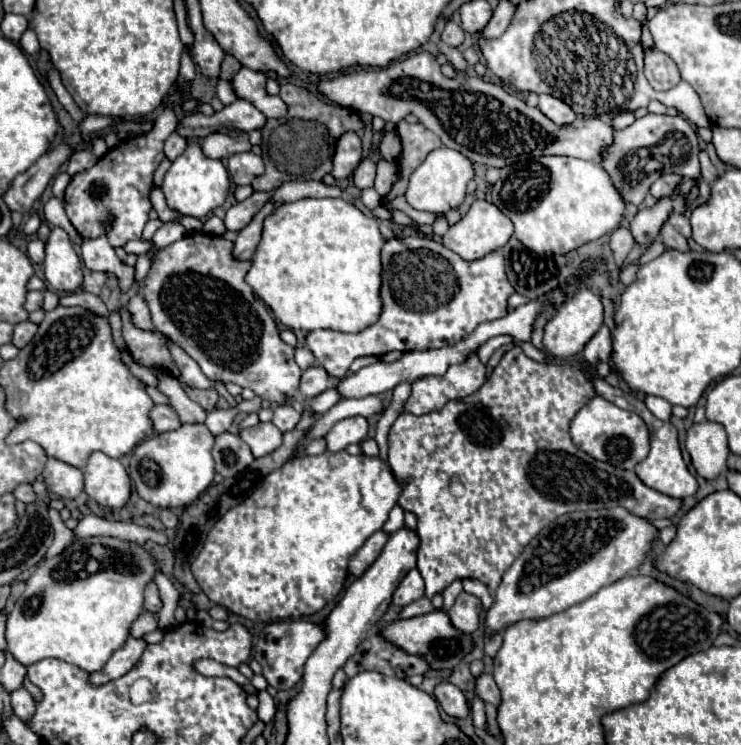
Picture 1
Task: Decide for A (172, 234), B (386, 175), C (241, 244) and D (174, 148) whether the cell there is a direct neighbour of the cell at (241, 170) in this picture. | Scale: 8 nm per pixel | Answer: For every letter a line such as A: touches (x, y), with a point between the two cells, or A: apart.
A: apart
B: apart
C: apart
D: apart

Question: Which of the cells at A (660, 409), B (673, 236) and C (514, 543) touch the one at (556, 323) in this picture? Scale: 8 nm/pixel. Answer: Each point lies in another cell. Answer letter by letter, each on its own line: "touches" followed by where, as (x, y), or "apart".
A: apart
B: apart
C: touches (566, 360)

